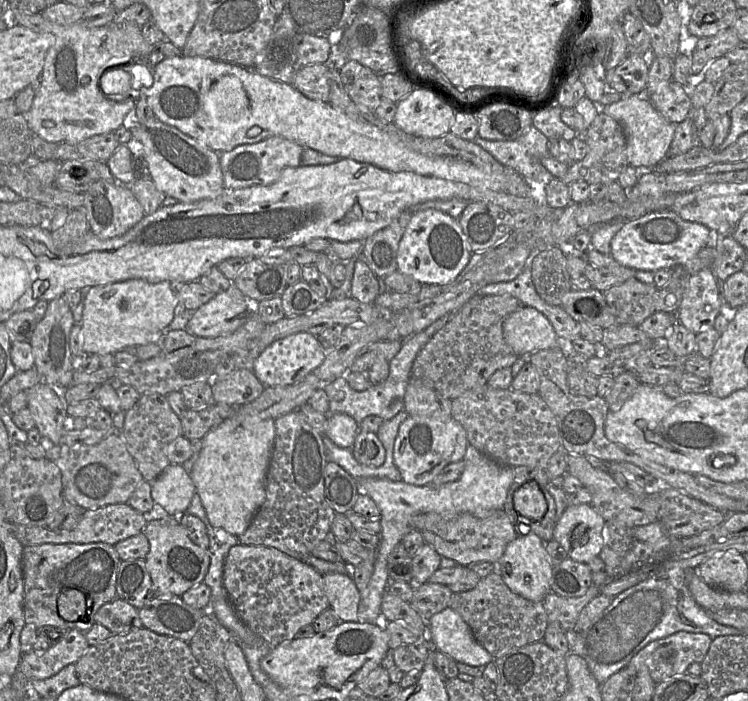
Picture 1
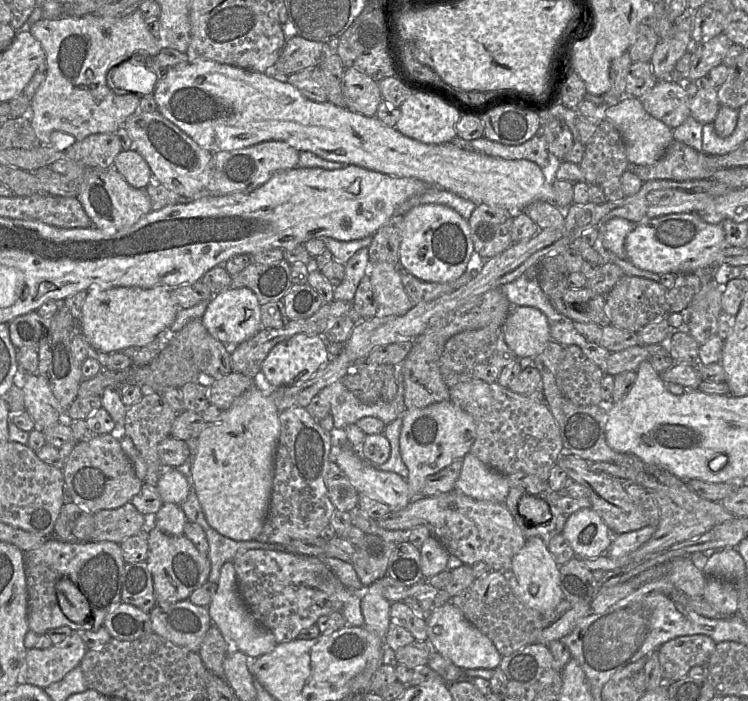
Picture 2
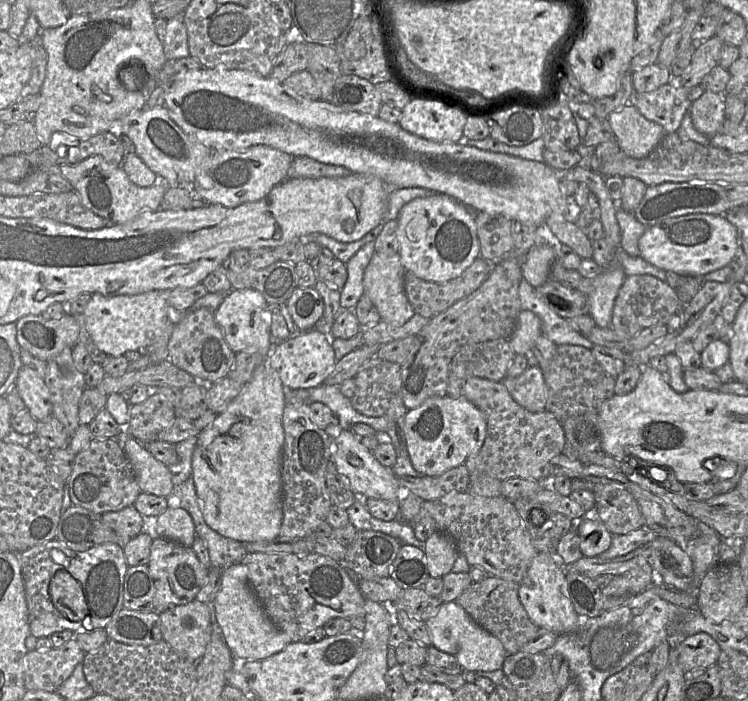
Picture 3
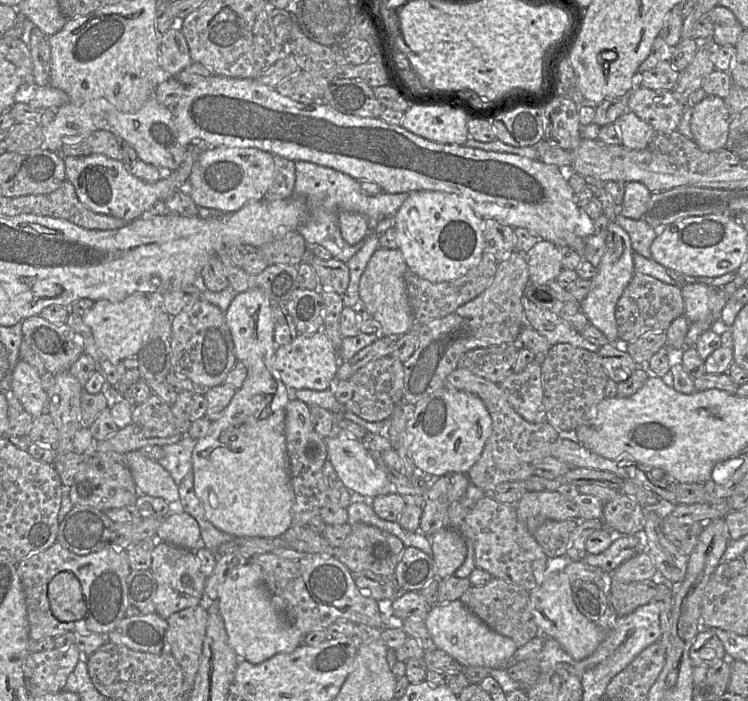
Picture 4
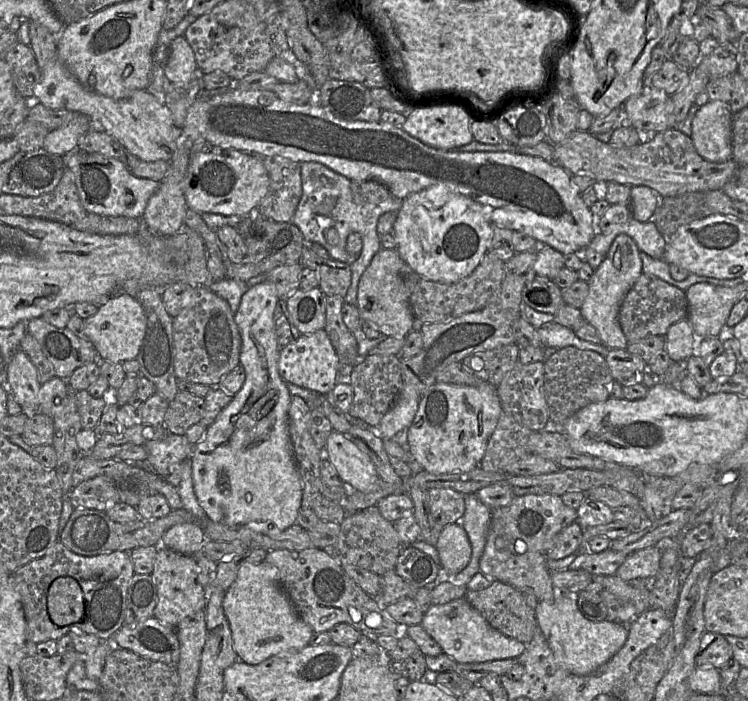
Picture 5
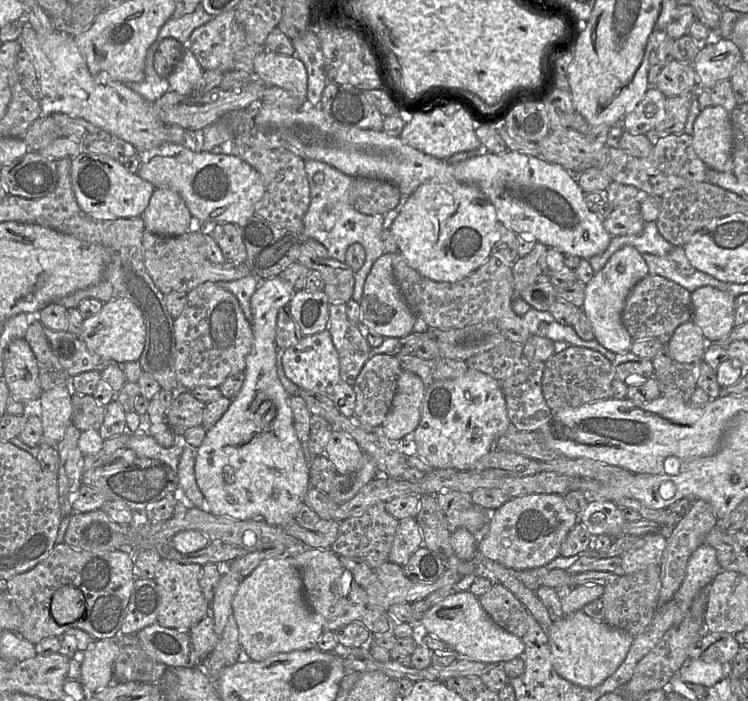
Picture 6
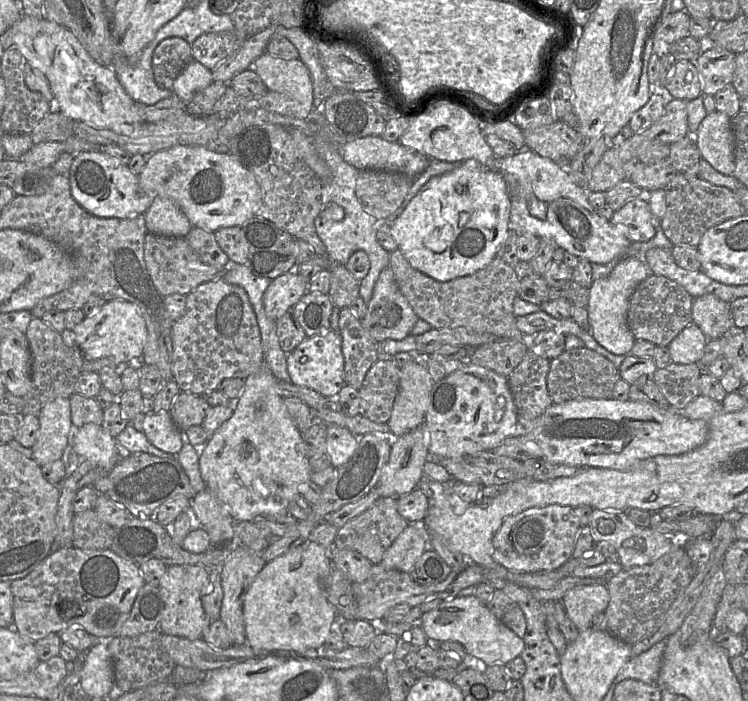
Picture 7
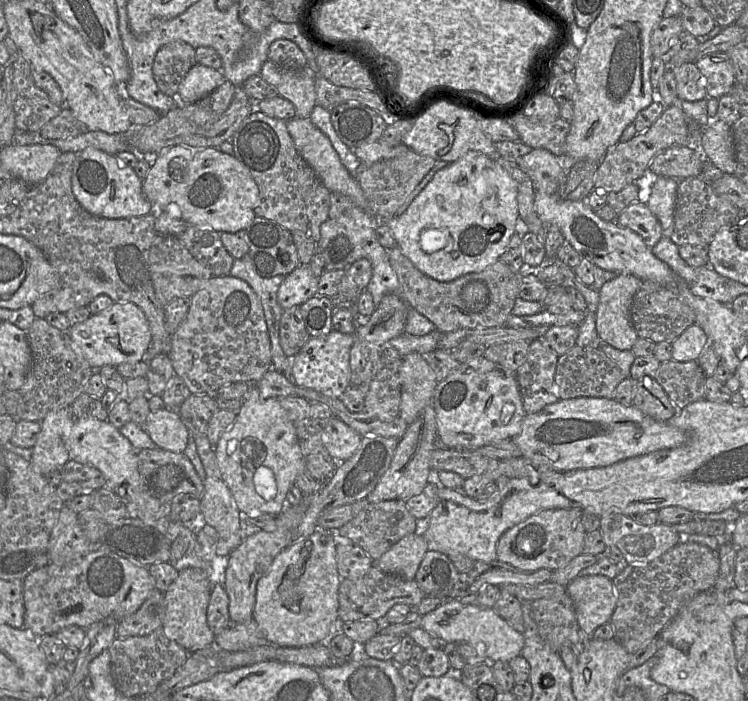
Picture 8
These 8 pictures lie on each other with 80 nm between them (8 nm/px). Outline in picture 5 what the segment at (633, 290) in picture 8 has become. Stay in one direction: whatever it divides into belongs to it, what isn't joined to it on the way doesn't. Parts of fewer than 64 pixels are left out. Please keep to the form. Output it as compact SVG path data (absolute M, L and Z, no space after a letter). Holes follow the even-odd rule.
M621 233L613 240L605 259L595 269L588 281L588 294L580 307L585 321L592 325L608 349L626 349L628 341L619 324L620 305L637 279L642 275L640 250L633 239Z

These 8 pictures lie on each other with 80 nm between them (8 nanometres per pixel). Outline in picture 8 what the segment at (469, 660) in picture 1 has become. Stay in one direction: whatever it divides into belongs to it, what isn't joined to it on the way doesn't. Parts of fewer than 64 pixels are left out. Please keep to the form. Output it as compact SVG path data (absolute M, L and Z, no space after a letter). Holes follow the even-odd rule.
M459 599L444 600L433 611L422 616L421 628L433 637L446 642L466 642L476 644L483 642L486 646L486 656L491 661L506 661L519 656L523 646L524 637L513 629L504 619L491 608L483 608L474 604L462 604Z

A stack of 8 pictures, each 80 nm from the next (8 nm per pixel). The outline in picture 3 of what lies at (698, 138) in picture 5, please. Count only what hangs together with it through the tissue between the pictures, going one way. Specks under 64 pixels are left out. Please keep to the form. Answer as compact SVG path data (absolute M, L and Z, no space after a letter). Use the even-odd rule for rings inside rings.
M704 91L701 97L690 105L694 128L709 139L721 132L725 123L724 97L711 91Z

